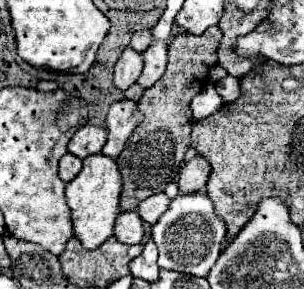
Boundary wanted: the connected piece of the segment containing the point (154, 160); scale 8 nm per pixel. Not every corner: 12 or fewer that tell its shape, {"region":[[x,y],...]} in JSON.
{"region":[[220,28],[168,44],[116,160],[122,210],[164,192],[190,148],[190,100],[218,60]]}

